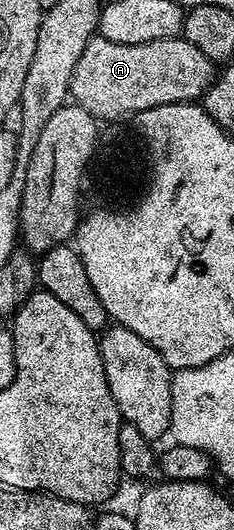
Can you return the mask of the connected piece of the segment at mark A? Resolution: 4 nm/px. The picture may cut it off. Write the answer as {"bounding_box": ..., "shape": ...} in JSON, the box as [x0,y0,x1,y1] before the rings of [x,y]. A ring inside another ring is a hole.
{"bounding_box":[69,35,216,123],"shape":[[[95,35],[84,47],[84,53],[72,72],[69,96],[73,104],[86,109],[99,122],[118,123],[135,113],[143,113],[152,107],[164,107],[168,103],[191,103],[209,89],[216,76],[216,65],[206,58],[204,51],[192,47],[186,38],[179,35],[168,39],[156,39],[152,43],[112,43],[101,35]]]}

